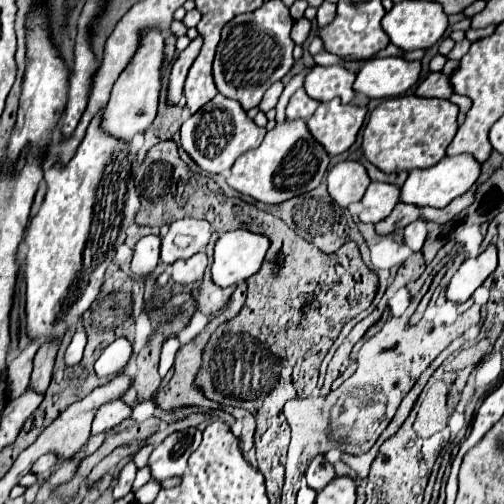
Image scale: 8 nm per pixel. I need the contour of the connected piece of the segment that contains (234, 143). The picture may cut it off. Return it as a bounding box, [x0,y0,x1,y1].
[181,94,265,174]

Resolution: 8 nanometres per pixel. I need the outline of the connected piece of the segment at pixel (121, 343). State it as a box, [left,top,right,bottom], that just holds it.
[95,338,131,378]

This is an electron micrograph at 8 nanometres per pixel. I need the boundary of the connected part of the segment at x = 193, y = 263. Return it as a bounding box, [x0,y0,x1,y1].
[171,252,209,286]

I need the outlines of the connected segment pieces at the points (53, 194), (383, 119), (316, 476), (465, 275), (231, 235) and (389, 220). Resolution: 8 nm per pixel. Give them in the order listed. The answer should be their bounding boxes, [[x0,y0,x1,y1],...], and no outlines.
[[25,114,139,366],[363,94,459,172],[305,456,335,490],[445,244,497,304],[211,230,269,288],[375,204,419,234]]

